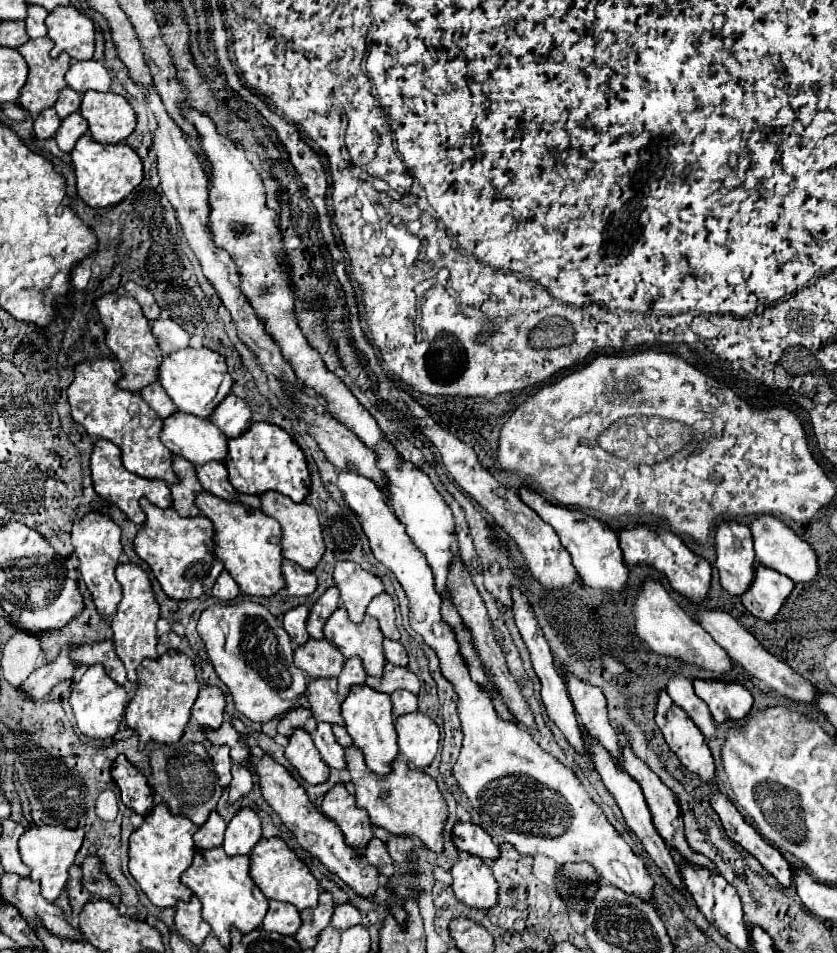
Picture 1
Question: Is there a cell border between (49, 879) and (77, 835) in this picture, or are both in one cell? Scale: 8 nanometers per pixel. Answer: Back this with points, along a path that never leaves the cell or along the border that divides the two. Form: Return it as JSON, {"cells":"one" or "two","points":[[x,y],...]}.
{"cells":"one","points":[[52,848]]}

